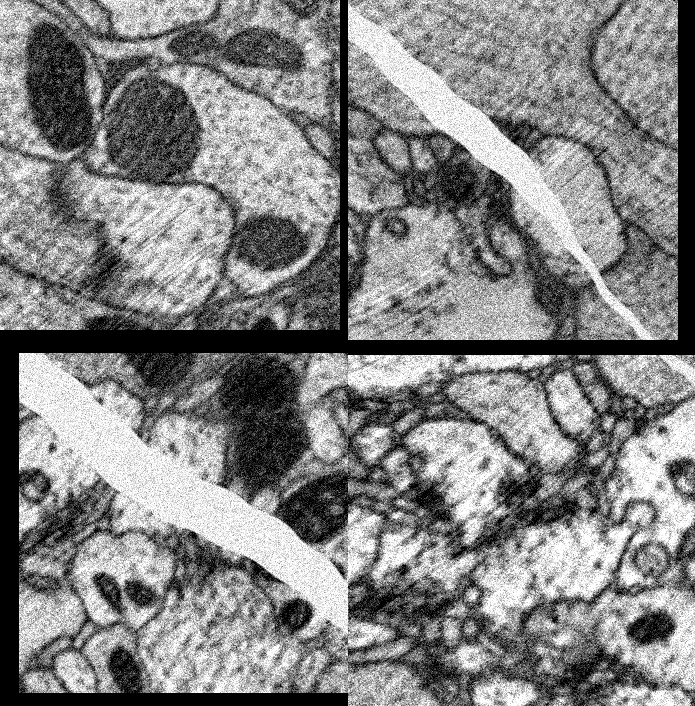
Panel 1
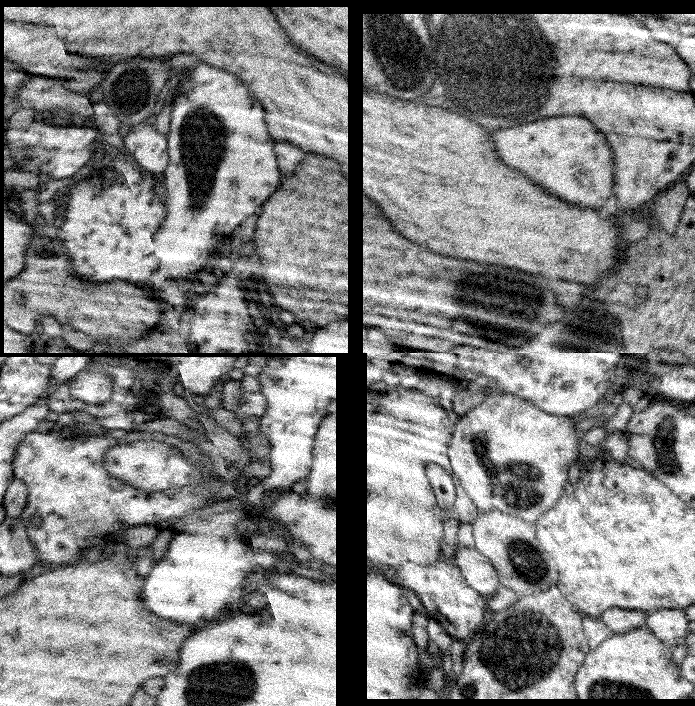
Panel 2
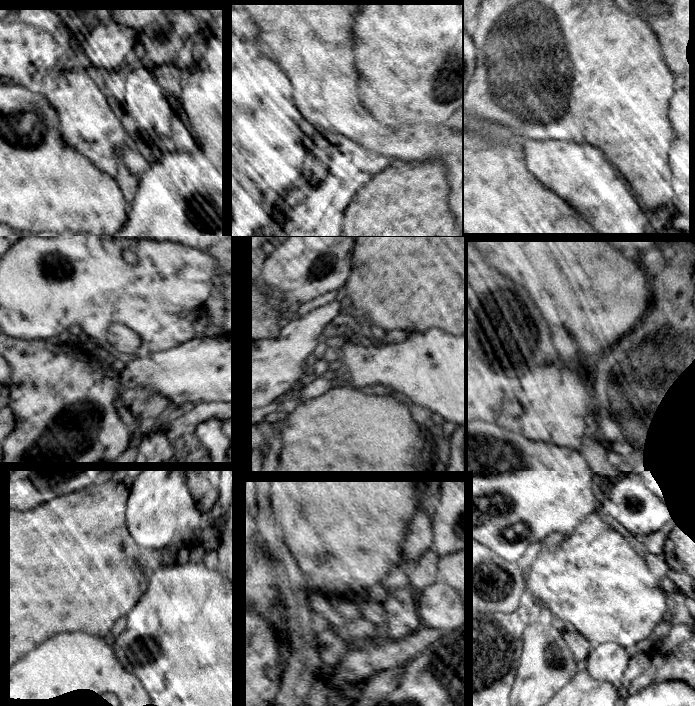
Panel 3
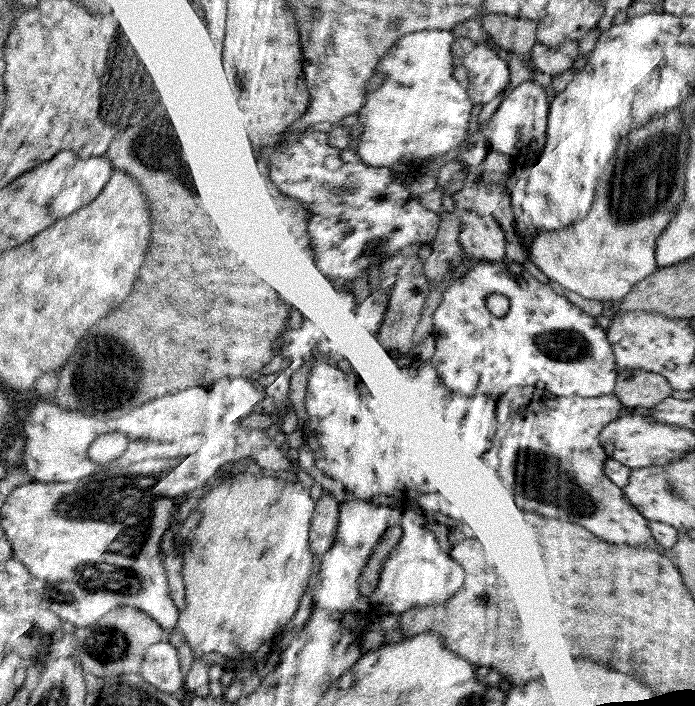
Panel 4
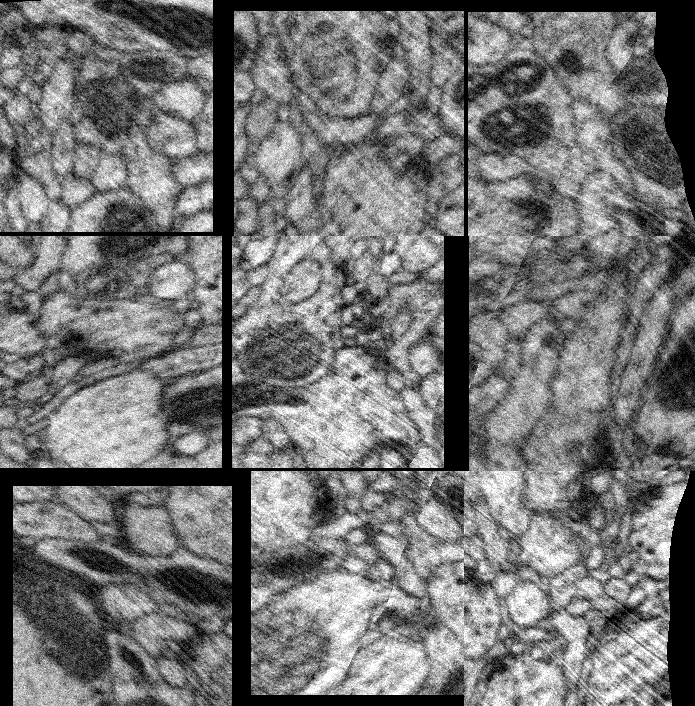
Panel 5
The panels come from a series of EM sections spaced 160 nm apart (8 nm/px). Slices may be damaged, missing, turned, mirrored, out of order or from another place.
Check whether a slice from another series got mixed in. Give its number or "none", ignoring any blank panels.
5

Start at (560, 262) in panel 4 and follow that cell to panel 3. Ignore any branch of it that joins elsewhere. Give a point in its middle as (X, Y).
(34, 181)

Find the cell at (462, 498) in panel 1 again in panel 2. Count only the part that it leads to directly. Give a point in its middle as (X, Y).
(93, 386)

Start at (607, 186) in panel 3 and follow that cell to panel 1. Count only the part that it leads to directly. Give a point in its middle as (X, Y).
(169, 238)

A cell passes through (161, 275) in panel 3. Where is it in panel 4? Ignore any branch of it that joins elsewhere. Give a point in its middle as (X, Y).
(549, 338)

